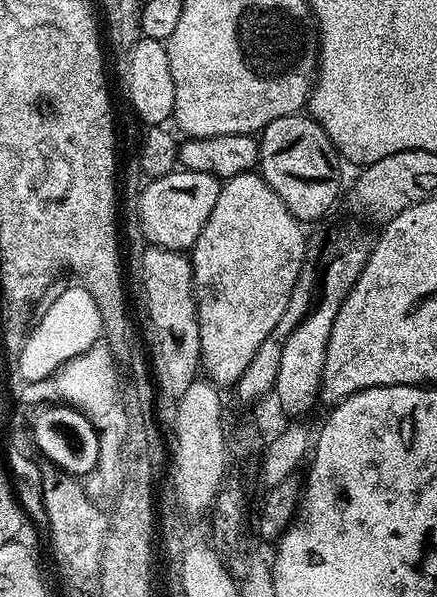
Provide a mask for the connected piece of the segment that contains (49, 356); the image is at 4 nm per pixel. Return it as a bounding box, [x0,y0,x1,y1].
[16,287,102,382]

